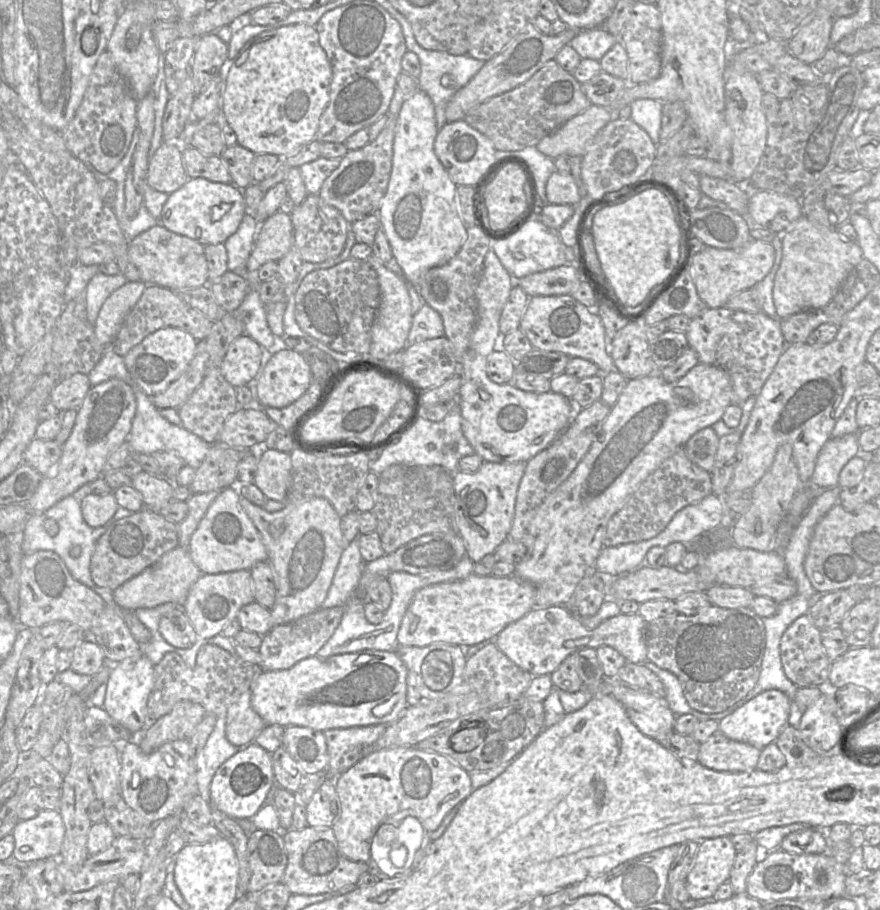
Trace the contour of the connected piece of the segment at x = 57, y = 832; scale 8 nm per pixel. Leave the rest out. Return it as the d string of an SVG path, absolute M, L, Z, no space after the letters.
M44 809L34 818L19 820L11 834L15 840L13 858L31 862L59 856L65 826L59 811Z

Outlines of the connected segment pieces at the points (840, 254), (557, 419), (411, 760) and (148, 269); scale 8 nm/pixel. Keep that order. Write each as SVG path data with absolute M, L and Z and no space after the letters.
M802 215L782 234L782 259L773 286L777 318L781 320L804 310L827 305L862 258L862 250L857 242L845 240L837 230L813 224Z
M490 249L484 258L483 270L476 287L478 319L468 349L457 373L461 376L458 405L462 431L466 439L485 462L524 462L549 447L574 418L571 399L552 391L527 392L510 383L497 384L487 375L487 358L494 351L500 333L499 320L515 280Z
M398 747L398 748L390 748L384 750L370 751L365 757L363 757L358 763L350 767L344 773L339 775L335 780L335 789L340 801L340 814L338 818L332 825L333 832L338 842L338 846L340 851L343 853L345 857L350 860L357 862L368 863L370 856L370 848L374 835L378 828L382 825L392 825L398 827L399 824L407 817L413 816L418 819L420 824L422 825L425 831L425 844L428 843L428 836L426 834L433 833L440 826L444 817L455 807L459 806L472 792L473 787L471 783L471 779L469 773L462 769L460 766L452 762L447 757L434 753L419 750L416 747Z
M155 225L130 240L128 255L146 284L168 289L196 288L208 284L204 247L196 240L171 232L162 225Z

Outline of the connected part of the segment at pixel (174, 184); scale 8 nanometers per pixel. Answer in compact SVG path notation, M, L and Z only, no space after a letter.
M163 142L148 164L146 181L157 191L171 194L189 179L182 162L179 142Z

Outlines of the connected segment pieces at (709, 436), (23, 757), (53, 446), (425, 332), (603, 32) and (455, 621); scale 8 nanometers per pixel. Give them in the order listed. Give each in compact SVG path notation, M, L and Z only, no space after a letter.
M712 427L696 432L683 446L688 458L701 469L711 473L715 463L719 437Z
M32 749L20 751L17 768L11 776L18 780L30 779L40 788L61 788L63 783L63 775Z
M34 438L24 452L23 461L44 478L54 478L62 455L62 446L54 440Z
M424 303L413 314L412 325L407 337L406 347L426 339L433 339L445 335L445 329L440 314Z
M605 28L581 30L570 42L570 45L584 59L600 61L619 39Z
M474 573L462 580L438 583L416 592L397 634L399 646L425 647L436 642L469 647L484 641L494 641L509 624L519 620L536 607L536 587L517 577L478 576Z

